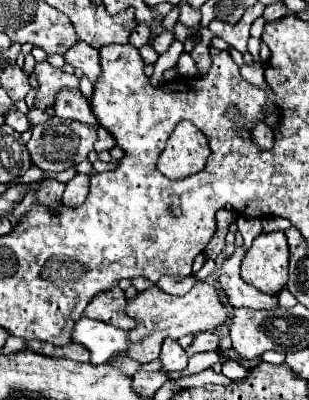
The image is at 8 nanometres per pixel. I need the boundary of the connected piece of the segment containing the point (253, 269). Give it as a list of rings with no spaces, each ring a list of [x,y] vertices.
[[[284,231],[260,233],[242,261],[240,275],[258,291],[278,295],[288,281],[288,243]]]

